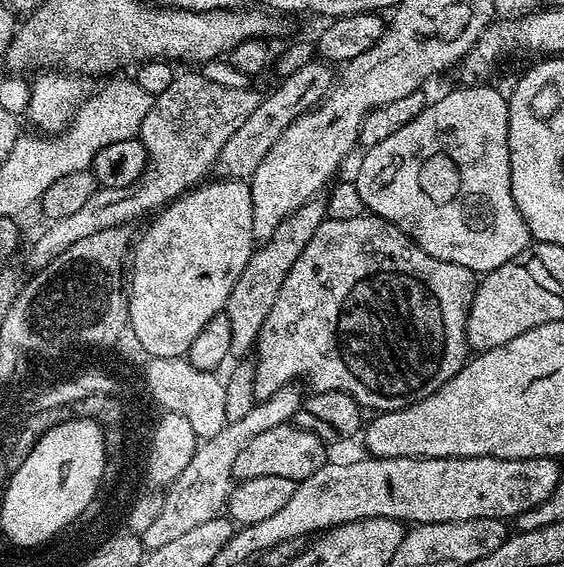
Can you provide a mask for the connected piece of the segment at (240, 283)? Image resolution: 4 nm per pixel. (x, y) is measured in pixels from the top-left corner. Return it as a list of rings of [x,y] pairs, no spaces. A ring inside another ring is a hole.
[[[317,196],[302,204],[290,216],[286,216],[272,230],[269,238],[263,239],[253,249],[248,258],[246,268],[238,276],[234,288],[230,288],[228,303],[222,313],[230,320],[230,348],[231,357],[240,360],[244,353],[251,351],[256,342],[257,335],[266,316],[270,316],[270,308],[274,308],[274,300],[278,300],[278,288],[282,288],[282,280],[294,268],[294,260],[302,256],[302,248],[310,244],[310,236],[318,232],[326,217],[326,202],[323,197]]]

